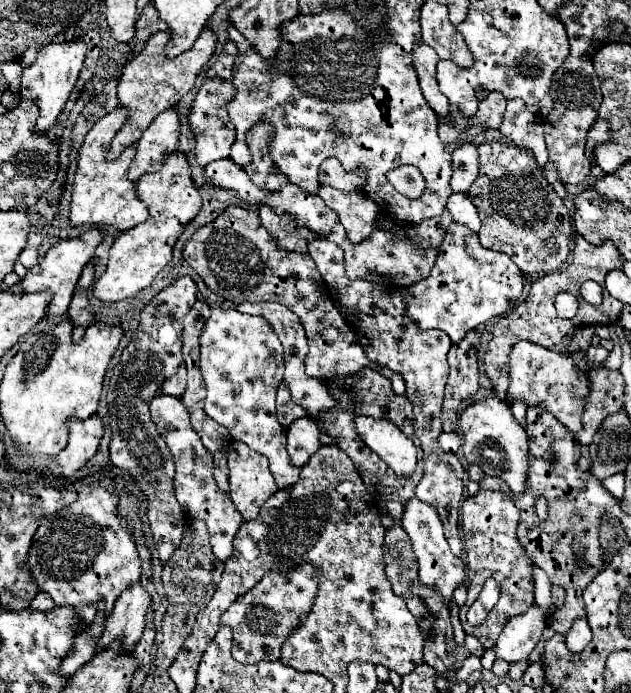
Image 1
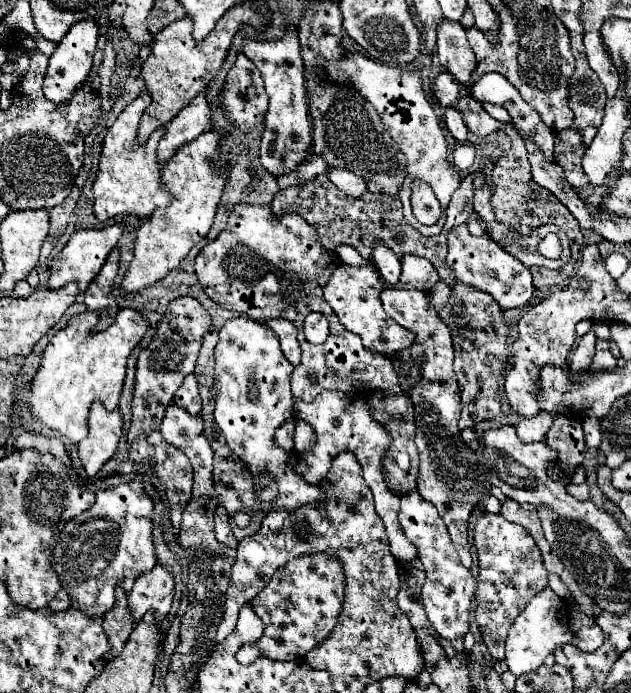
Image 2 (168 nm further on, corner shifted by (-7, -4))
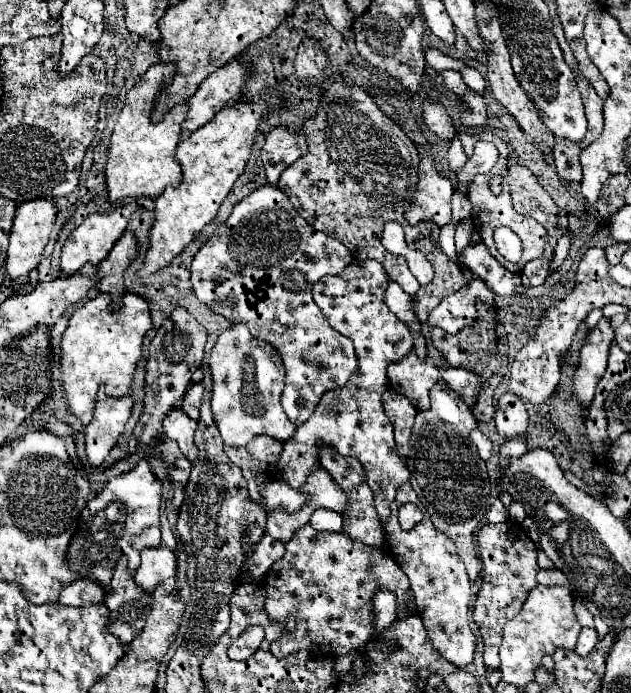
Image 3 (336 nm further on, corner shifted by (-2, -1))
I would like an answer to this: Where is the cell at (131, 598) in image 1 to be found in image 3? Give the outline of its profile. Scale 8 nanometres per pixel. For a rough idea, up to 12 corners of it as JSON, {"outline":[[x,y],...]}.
{"outline":[[161,547],[141,551],[135,583],[153,591],[163,583],[171,593],[177,557]]}

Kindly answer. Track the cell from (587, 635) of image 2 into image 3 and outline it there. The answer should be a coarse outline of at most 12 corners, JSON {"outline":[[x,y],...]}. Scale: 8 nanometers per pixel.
{"outline":[[581,629],[575,653],[581,657],[595,649],[599,641],[595,629]]}

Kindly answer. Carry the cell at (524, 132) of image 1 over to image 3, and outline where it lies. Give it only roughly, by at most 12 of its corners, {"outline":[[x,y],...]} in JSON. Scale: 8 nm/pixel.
{"outline":[[467,67],[461,79],[471,91],[485,93],[487,81],[483,75]]}

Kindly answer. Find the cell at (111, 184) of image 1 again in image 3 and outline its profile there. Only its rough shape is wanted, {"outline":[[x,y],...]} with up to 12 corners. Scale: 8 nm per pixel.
{"outline":[[155,63],[129,91],[107,159],[109,201],[181,181],[175,149],[187,103],[157,125],[175,65]]}

